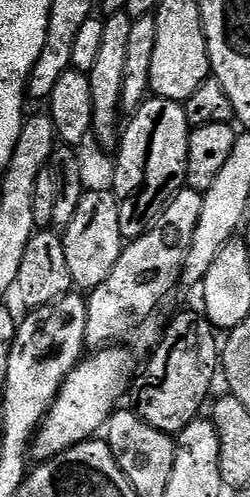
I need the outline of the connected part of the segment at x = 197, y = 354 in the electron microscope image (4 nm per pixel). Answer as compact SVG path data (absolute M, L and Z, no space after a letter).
M189 310L186 314L181 314L165 330L165 339L157 346L157 351L153 354L153 359L149 362L149 367L141 374L141 379L137 382L137 391L133 398L137 401L135 413L144 422L151 424L159 432L176 436L181 433L187 424L198 421L201 405L205 402L205 397L209 394L209 389L213 386L213 377L219 374L219 337L218 331L212 322L205 317L204 313Z

